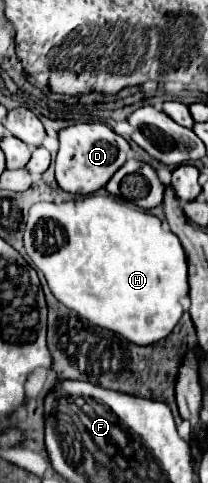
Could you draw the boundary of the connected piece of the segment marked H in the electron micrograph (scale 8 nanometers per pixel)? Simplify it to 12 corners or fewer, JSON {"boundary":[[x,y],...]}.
{"boundary":[[133,203],[29,209],[51,293],[131,343],[183,315],[179,239]]}

